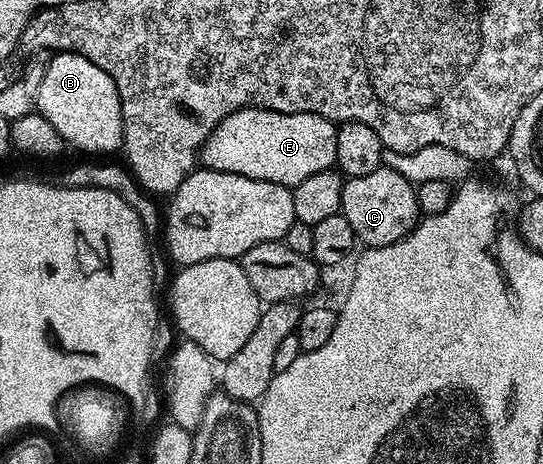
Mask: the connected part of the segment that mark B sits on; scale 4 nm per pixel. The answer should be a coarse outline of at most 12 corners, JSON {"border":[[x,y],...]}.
{"border":[[73,51],[49,56],[36,100],[63,144],[122,147],[112,77]]}

